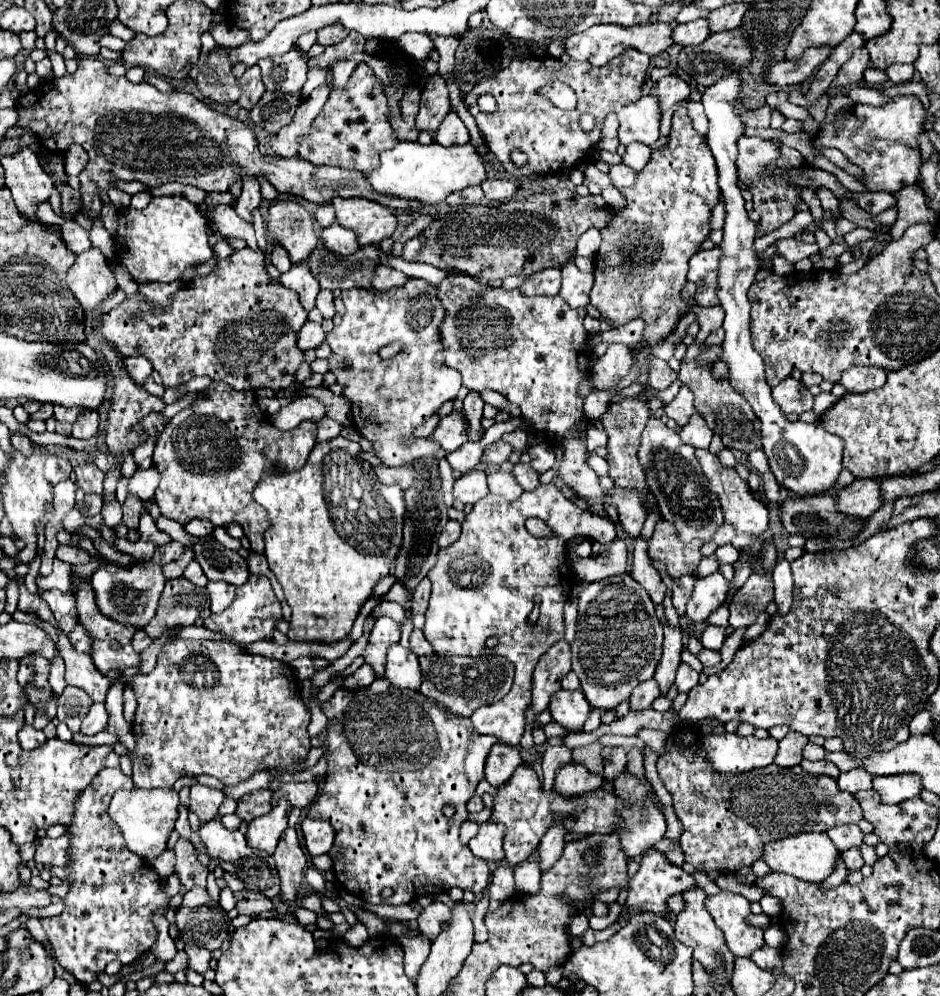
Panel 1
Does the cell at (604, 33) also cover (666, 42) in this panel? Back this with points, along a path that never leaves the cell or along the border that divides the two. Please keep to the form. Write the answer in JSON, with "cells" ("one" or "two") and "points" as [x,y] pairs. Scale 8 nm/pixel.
{"cells":"one","points":[[635,37]]}

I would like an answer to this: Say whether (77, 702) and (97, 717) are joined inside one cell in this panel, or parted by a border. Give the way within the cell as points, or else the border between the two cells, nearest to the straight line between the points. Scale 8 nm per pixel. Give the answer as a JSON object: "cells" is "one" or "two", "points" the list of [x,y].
{"cells":"two","points":[[80,731],[81,723],[83,722],[85,715],[87,715],[89,707],[92,705],[92,702]]}

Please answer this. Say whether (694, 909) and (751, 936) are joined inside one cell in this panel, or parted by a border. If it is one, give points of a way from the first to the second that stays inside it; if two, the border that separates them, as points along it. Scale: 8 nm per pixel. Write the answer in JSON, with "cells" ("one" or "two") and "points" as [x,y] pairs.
{"cells":"two","points":[[708,896],[705,901],[705,909],[717,924],[717,927],[722,931],[725,943],[729,951],[733,952],[734,958]]}

